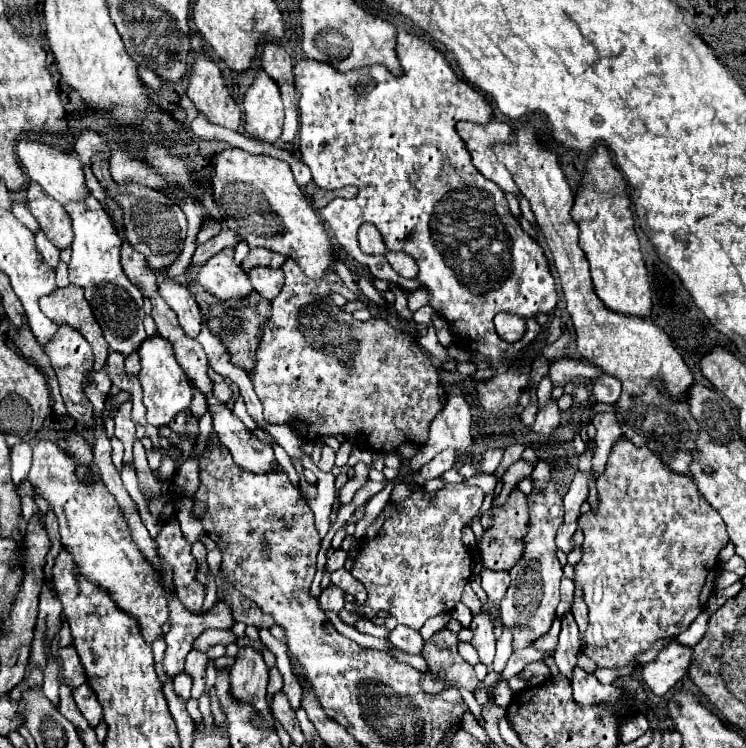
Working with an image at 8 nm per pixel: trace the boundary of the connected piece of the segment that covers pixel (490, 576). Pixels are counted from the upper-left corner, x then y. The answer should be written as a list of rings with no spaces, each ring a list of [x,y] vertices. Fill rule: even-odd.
[[[482,569],[482,589],[486,591],[488,599],[492,605],[498,605],[498,601],[504,597],[508,585],[510,585],[510,575],[508,571],[488,571]]]

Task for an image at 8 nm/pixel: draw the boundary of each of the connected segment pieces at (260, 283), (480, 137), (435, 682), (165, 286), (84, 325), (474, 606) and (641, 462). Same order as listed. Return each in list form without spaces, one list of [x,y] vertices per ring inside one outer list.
[[[252,267],[252,271],[248,271],[248,279],[254,285],[254,289],[266,297],[266,299],[274,299],[284,283],[284,275],[282,269],[274,269],[274,267]]]
[[[490,119],[484,125],[480,125],[480,123],[474,125],[470,121],[460,121],[460,123],[456,123],[456,133],[466,143],[476,169],[486,179],[500,185],[502,191],[510,191],[512,195],[516,195],[518,187],[512,181],[510,171],[502,163],[498,163],[498,159],[492,151],[494,143],[508,143],[508,139],[512,141],[510,125],[502,123],[502,121],[496,121],[496,119]]]
[[[446,627],[424,641],[422,657],[428,663],[428,673],[422,673],[420,687],[422,691],[428,691],[428,695],[438,695],[448,687],[476,689],[478,677],[474,675],[474,667],[460,657],[458,643],[458,633]]]
[[[164,279],[160,285],[160,295],[162,299],[170,305],[170,309],[178,315],[180,327],[188,337],[196,337],[202,327],[202,315],[198,309],[196,299],[188,291],[186,285],[182,285],[176,279]]]
[[[68,285],[64,289],[56,289],[52,295],[44,295],[40,299],[40,309],[54,323],[70,325],[80,331],[86,341],[92,345],[94,353],[94,371],[100,371],[108,357],[108,343],[96,323],[88,301],[84,299],[84,289],[76,285]]]
[[[470,583],[464,587],[464,593],[462,593],[462,603],[464,603],[464,605],[472,611],[472,613],[478,613],[478,611],[480,611],[480,607],[482,607],[482,603],[480,603],[478,595],[472,591]]]
[[[638,447],[638,455],[610,455],[604,473],[596,481],[598,505],[582,513],[578,529],[584,533],[582,557],[574,567],[574,583],[582,587],[588,605],[588,631],[582,639],[584,653],[598,665],[620,669],[636,665],[636,657],[658,639],[680,635],[706,607],[714,591],[718,555],[728,543],[720,515],[698,493],[688,475],[676,473],[650,449]]]

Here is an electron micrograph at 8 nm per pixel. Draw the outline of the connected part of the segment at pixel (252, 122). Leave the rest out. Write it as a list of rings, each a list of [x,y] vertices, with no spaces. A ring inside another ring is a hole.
[[[262,69],[244,95],[244,113],[248,135],[256,135],[266,143],[278,141],[284,121],[282,97],[278,83]]]

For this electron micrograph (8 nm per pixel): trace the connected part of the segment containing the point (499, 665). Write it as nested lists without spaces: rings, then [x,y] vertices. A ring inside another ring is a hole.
[[[504,627],[502,629],[502,637],[498,639],[498,651],[496,651],[492,669],[494,671],[502,671],[510,655],[512,655],[512,631],[510,631],[510,627]]]

